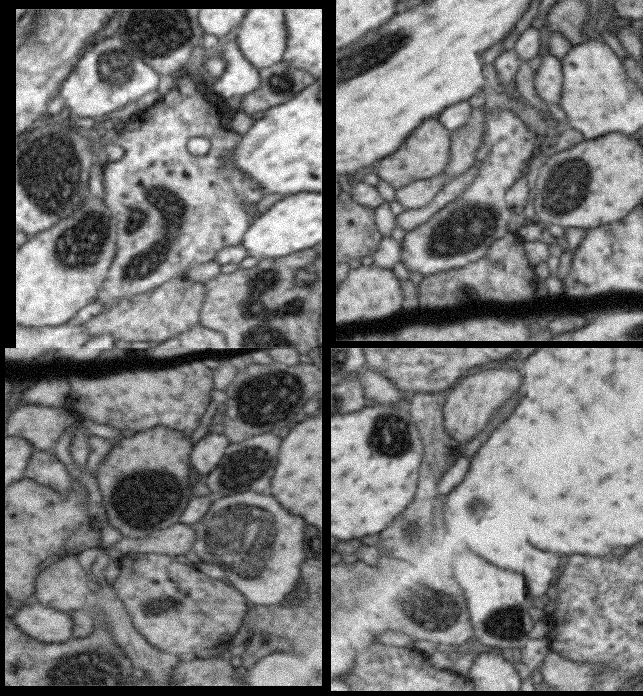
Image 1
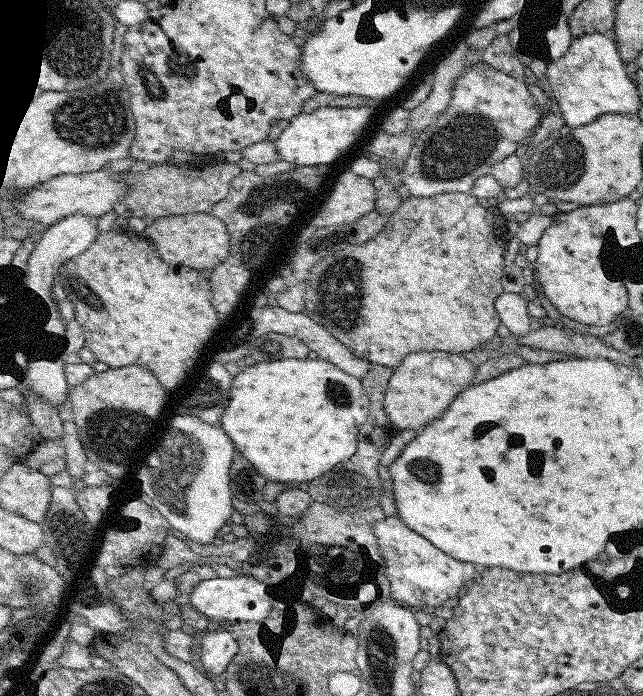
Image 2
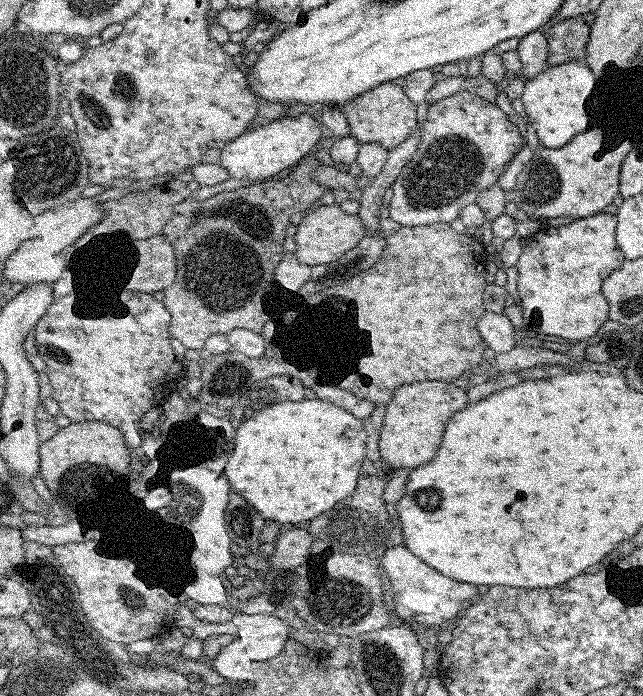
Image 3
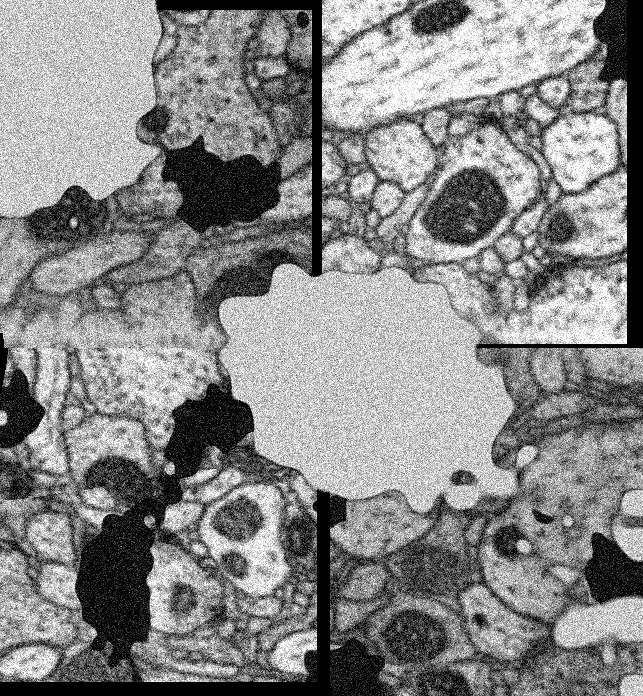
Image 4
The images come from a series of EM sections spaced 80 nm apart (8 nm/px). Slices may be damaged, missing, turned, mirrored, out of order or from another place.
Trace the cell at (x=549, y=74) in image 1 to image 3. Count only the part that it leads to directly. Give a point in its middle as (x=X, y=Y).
(x=532, y=50)

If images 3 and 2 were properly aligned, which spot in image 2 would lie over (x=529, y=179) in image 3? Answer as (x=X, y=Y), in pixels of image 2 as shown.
(x=548, y=156)

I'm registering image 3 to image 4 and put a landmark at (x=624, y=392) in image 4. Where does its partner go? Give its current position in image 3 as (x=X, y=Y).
(x=567, y=344)

